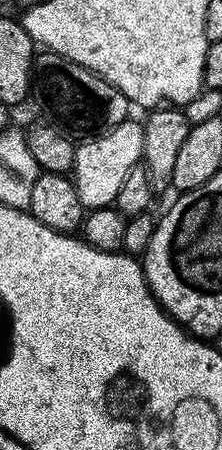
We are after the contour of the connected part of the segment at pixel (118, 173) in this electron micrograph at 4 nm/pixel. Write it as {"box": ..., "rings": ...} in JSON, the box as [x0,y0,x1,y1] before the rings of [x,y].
{"box":[70,121,144,211],"rings":[[[130,121],[118,124],[107,134],[89,137],[88,142],[80,142],[76,147],[76,162],[72,166],[70,174],[76,184],[76,191],[82,200],[82,204],[89,211],[111,207],[118,196],[118,188],[122,188],[122,180],[126,180],[126,175],[134,167],[141,165],[144,156],[144,127],[138,123]]]}

